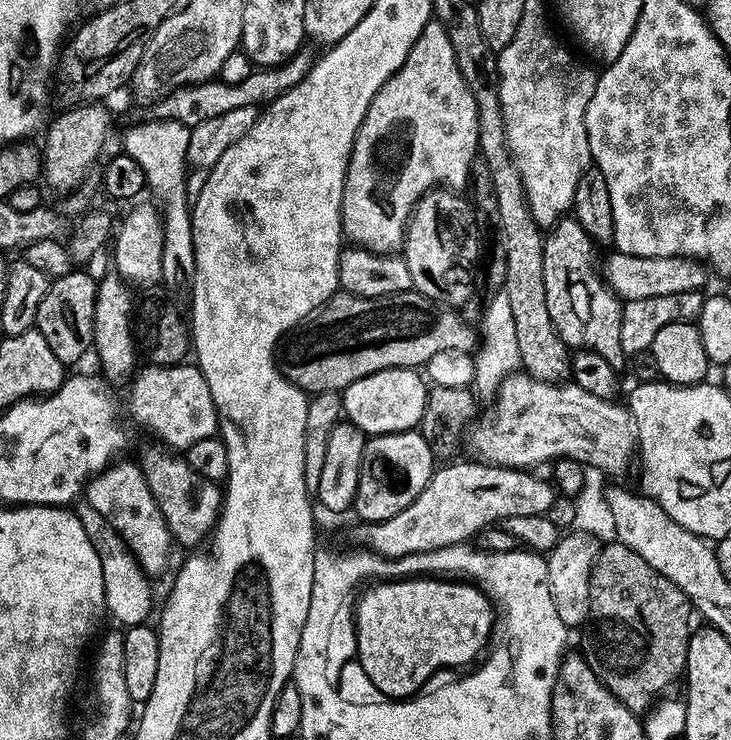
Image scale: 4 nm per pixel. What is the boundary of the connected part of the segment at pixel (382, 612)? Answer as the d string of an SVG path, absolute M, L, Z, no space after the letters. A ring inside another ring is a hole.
M397 578L373 583L369 588L372 589L364 597L361 595L355 605L355 659L360 661L362 670L366 670L366 678L380 685L395 701L417 695L435 672L464 670L475 665L489 647L493 606L475 583L457 582L452 578Z

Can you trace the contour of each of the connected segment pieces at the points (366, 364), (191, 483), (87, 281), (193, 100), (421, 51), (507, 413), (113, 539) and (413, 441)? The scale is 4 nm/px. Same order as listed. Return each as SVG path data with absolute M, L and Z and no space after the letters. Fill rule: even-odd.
M343 290L337 291L322 307L317 308L311 317L292 329L283 337L278 348L280 373L296 388L306 394L321 392L343 393L350 382L358 382L366 374L374 374L387 368L415 368L427 365L434 354L442 350L462 350L471 353L478 344L478 332L459 316L459 311L441 306L426 298L421 292L409 290L396 292L393 296L373 298L355 296Z
M148 448L138 457L144 480L166 518L166 526L172 532L173 541L177 545L185 544L192 548L188 550L199 549L211 537L212 529L220 519L221 485L217 481L202 478L202 474L195 472L183 455L160 448Z
M73 270L64 276L57 276L49 283L46 295L38 306L35 331L46 338L50 350L65 366L76 364L84 355L89 355L94 338L94 310L98 280L88 272Z
M308 46L300 48L291 59L278 67L254 70L238 84L226 83L217 78L206 83L179 88L155 103L155 119L174 120L193 128L206 121L207 118L216 118L241 106L267 106L277 100L286 90L296 86L313 67L316 54L313 54L310 48Z
M430 22L418 34L418 42L406 54L406 62L374 94L366 118L354 138L344 179L344 201L340 207L340 227L353 245L381 254L396 254L404 247L404 236L416 203L433 188L463 189L472 172L472 159L477 159L478 110L454 58L454 46L438 22Z
M517 370L513 374L505 377L504 381L500 384L500 388L497 390L495 399L492 400L489 412L479 417L475 421L474 427L471 429L470 436L472 434L472 448L477 452L479 459L485 464L497 464L499 468L518 468L521 470L535 469L535 464L547 465L549 462L555 461L557 458L567 458L569 460L576 460L578 463L585 465L589 468L602 468L605 470L611 470L620 472L628 463L633 463L634 460L634 425L632 422L632 414L628 411L627 407L623 403L616 404L615 399L603 400L598 398L594 394L590 394L590 390L582 390L582 386L578 386L574 382L561 382L558 384L551 384L550 382L542 382L541 380L535 380L532 376L528 375L523 370Z
M87 502L81 503L78 515L82 522L82 530L86 530L86 538L94 546L98 558L102 562L102 582L104 583L104 607L107 615L117 620L117 625L124 628L133 628L145 623L152 612L152 588L149 577L140 569L135 554L126 546L126 542L116 533L112 523L94 506Z
M421 431L392 432L390 435L374 436L367 439L363 450L362 470L358 474L354 512L361 516L359 518L361 521L369 524L389 520L394 518L394 514L402 514L402 510L406 510L406 506L410 506L410 502L414 502L414 498L418 498L418 494L422 494L422 490L430 482L435 468L435 458Z

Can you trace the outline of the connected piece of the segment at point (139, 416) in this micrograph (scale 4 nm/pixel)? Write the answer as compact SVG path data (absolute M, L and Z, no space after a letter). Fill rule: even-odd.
M195 363L143 368L139 369L138 375L131 381L132 416L142 427L149 428L158 439L165 440L160 442L172 450L187 450L194 446L194 442L202 442L202 438L217 435L218 417L214 398L206 378Z

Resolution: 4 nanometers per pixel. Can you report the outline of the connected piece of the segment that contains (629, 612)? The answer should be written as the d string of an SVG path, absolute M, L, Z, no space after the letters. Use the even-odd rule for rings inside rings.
M605 543L600 556L592 567L590 578L590 629L592 641L586 651L586 667L594 670L597 678L604 683L606 690L622 702L631 712L644 714L665 695L664 692L676 679L683 677L688 662L688 637L692 635L693 625L688 625L694 617L694 609L688 595L670 578L658 574L646 558L634 554L625 544Z

